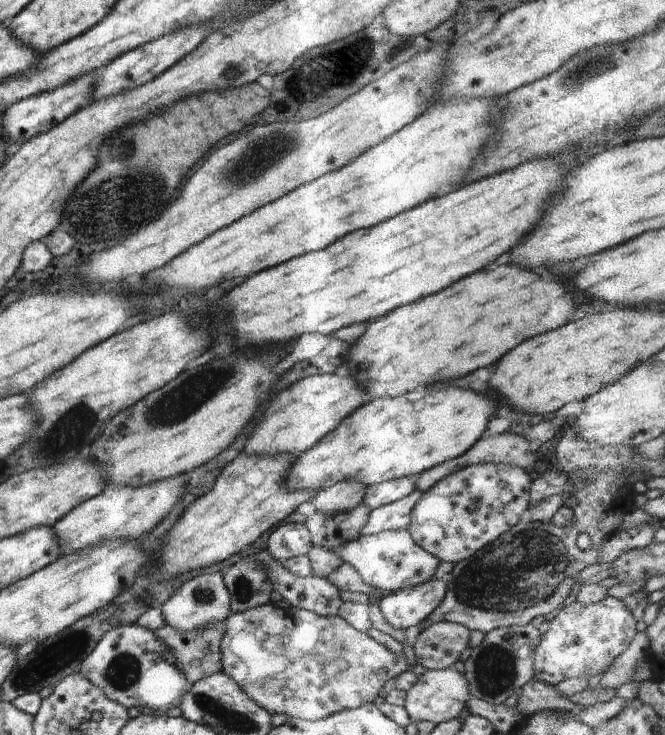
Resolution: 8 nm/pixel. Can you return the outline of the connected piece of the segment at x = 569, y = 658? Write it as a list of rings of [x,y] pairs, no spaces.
[[[604,597],[596,604],[582,604],[578,600],[562,607],[548,624],[548,630],[541,634],[534,656],[534,679],[556,686],[566,678],[586,678],[590,680],[596,674],[602,674],[622,654],[637,633],[637,619],[625,606],[623,600],[616,597]]]

